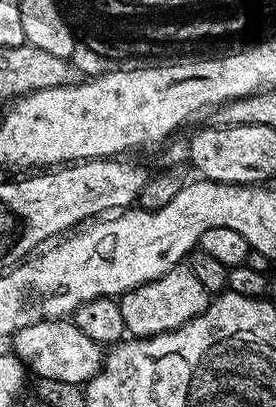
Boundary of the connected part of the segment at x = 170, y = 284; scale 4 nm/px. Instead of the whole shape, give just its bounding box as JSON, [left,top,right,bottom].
[118,265,210,339]

